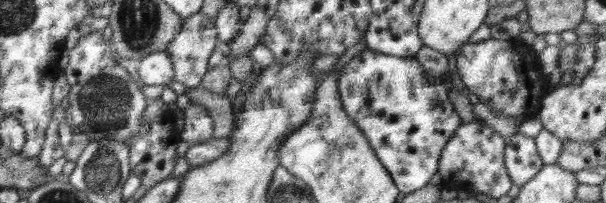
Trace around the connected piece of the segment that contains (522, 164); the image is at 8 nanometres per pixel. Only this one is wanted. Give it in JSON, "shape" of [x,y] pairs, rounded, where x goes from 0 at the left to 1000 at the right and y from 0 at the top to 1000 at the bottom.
{"shape":[[[858,655],[835,685],[832,808],[843,887],[860,921],[899,818],[886,695]]]}

